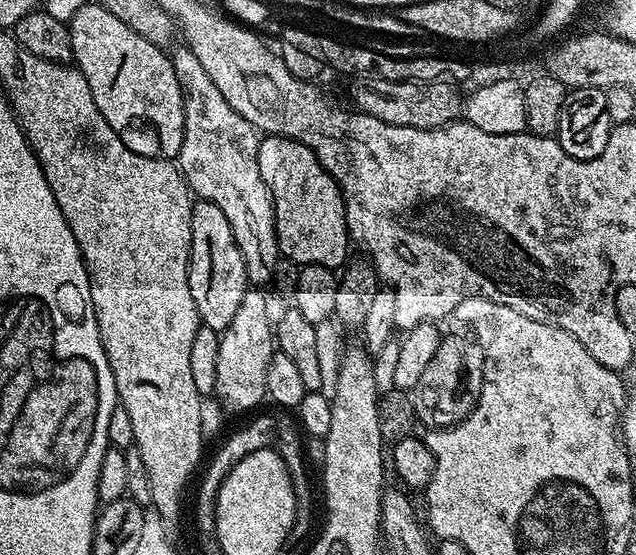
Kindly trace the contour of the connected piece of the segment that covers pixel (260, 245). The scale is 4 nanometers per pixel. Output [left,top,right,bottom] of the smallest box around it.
[171,44,279,288]

